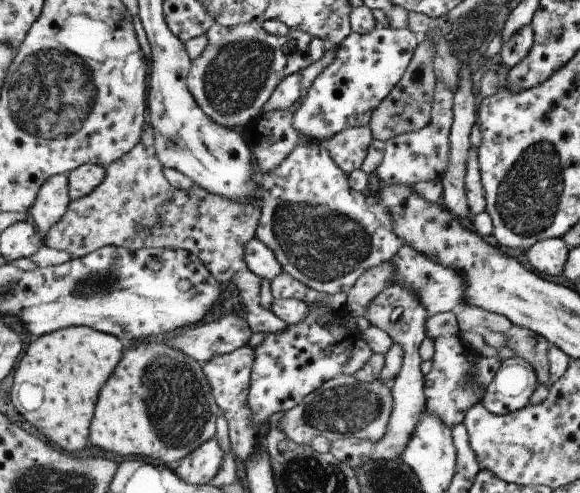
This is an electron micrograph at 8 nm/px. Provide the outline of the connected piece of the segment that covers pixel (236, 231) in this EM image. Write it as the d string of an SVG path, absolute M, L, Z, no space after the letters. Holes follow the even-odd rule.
M147 127L147 130L143 131L142 141L131 150L130 153L127 153L125 157L119 158L117 162L113 162L106 167L106 180L102 182L101 186L98 186L97 189L94 190L93 193L87 195L86 197L81 197L77 200L72 200L70 202L70 208L67 209L65 216L50 230L48 234L48 238L45 244L52 249L57 249L58 251L68 252L71 254L73 258L83 258L91 253L94 253L96 250L102 249L107 245L113 245L116 247L123 247L131 249L132 251L136 251L137 249L150 249L151 246L160 246L167 247L170 249L187 249L191 251L193 254L199 255L199 258L202 258L202 261L206 263L207 268L215 275L215 278L218 278L219 282L233 282L238 289L238 293L242 298L242 302L245 306L245 316L252 328L252 331L255 332L263 332L265 335L268 334L277 334L283 332L289 324L287 324L283 319L280 319L271 309L266 309L262 305L262 298L260 297L261 289L263 288L263 279L260 276L257 276L246 263L246 244L253 240L257 236L258 232L258 224L260 218L262 217L262 205L259 201L247 201L246 203L235 202L230 198L212 193L207 189L204 189L203 186L197 183L193 183L191 188L186 190L180 190L179 188L174 188L167 182L167 178L165 178L165 174L163 174L163 166L160 158L157 154L156 149L156 138L154 135L154 130L152 127ZM149 236L149 240L155 236L155 238L160 238L159 242L147 242L144 244L143 238L147 238Z

